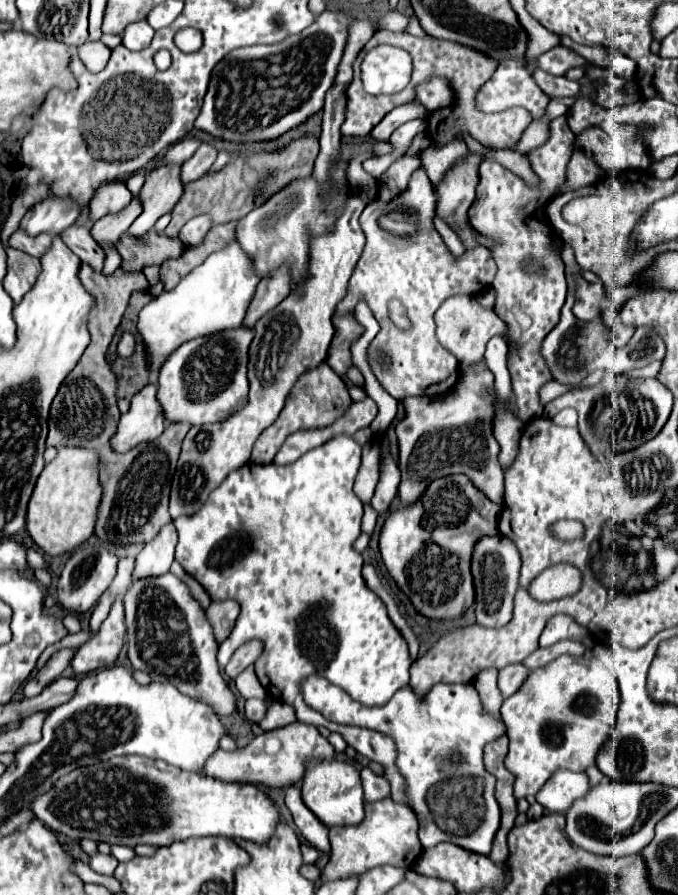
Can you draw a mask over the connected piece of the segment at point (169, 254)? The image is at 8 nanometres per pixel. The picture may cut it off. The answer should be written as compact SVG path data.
M149 230L143 238L131 238L129 234L123 234L115 248L121 256L121 270L125 272L139 272L145 266L159 266L169 258L179 258L183 252L179 238L169 238L153 230Z

